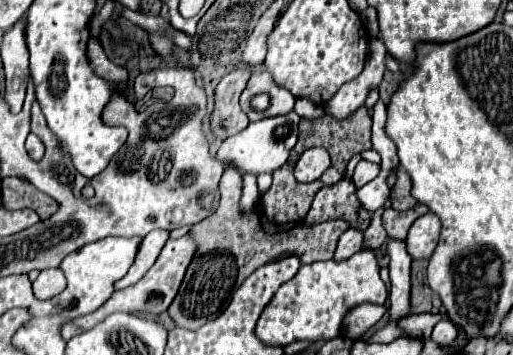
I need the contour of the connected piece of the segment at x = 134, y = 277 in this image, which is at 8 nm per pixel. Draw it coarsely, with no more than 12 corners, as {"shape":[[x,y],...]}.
{"shape":[[151,231],[115,289],[137,283],[157,259],[169,231]]}

